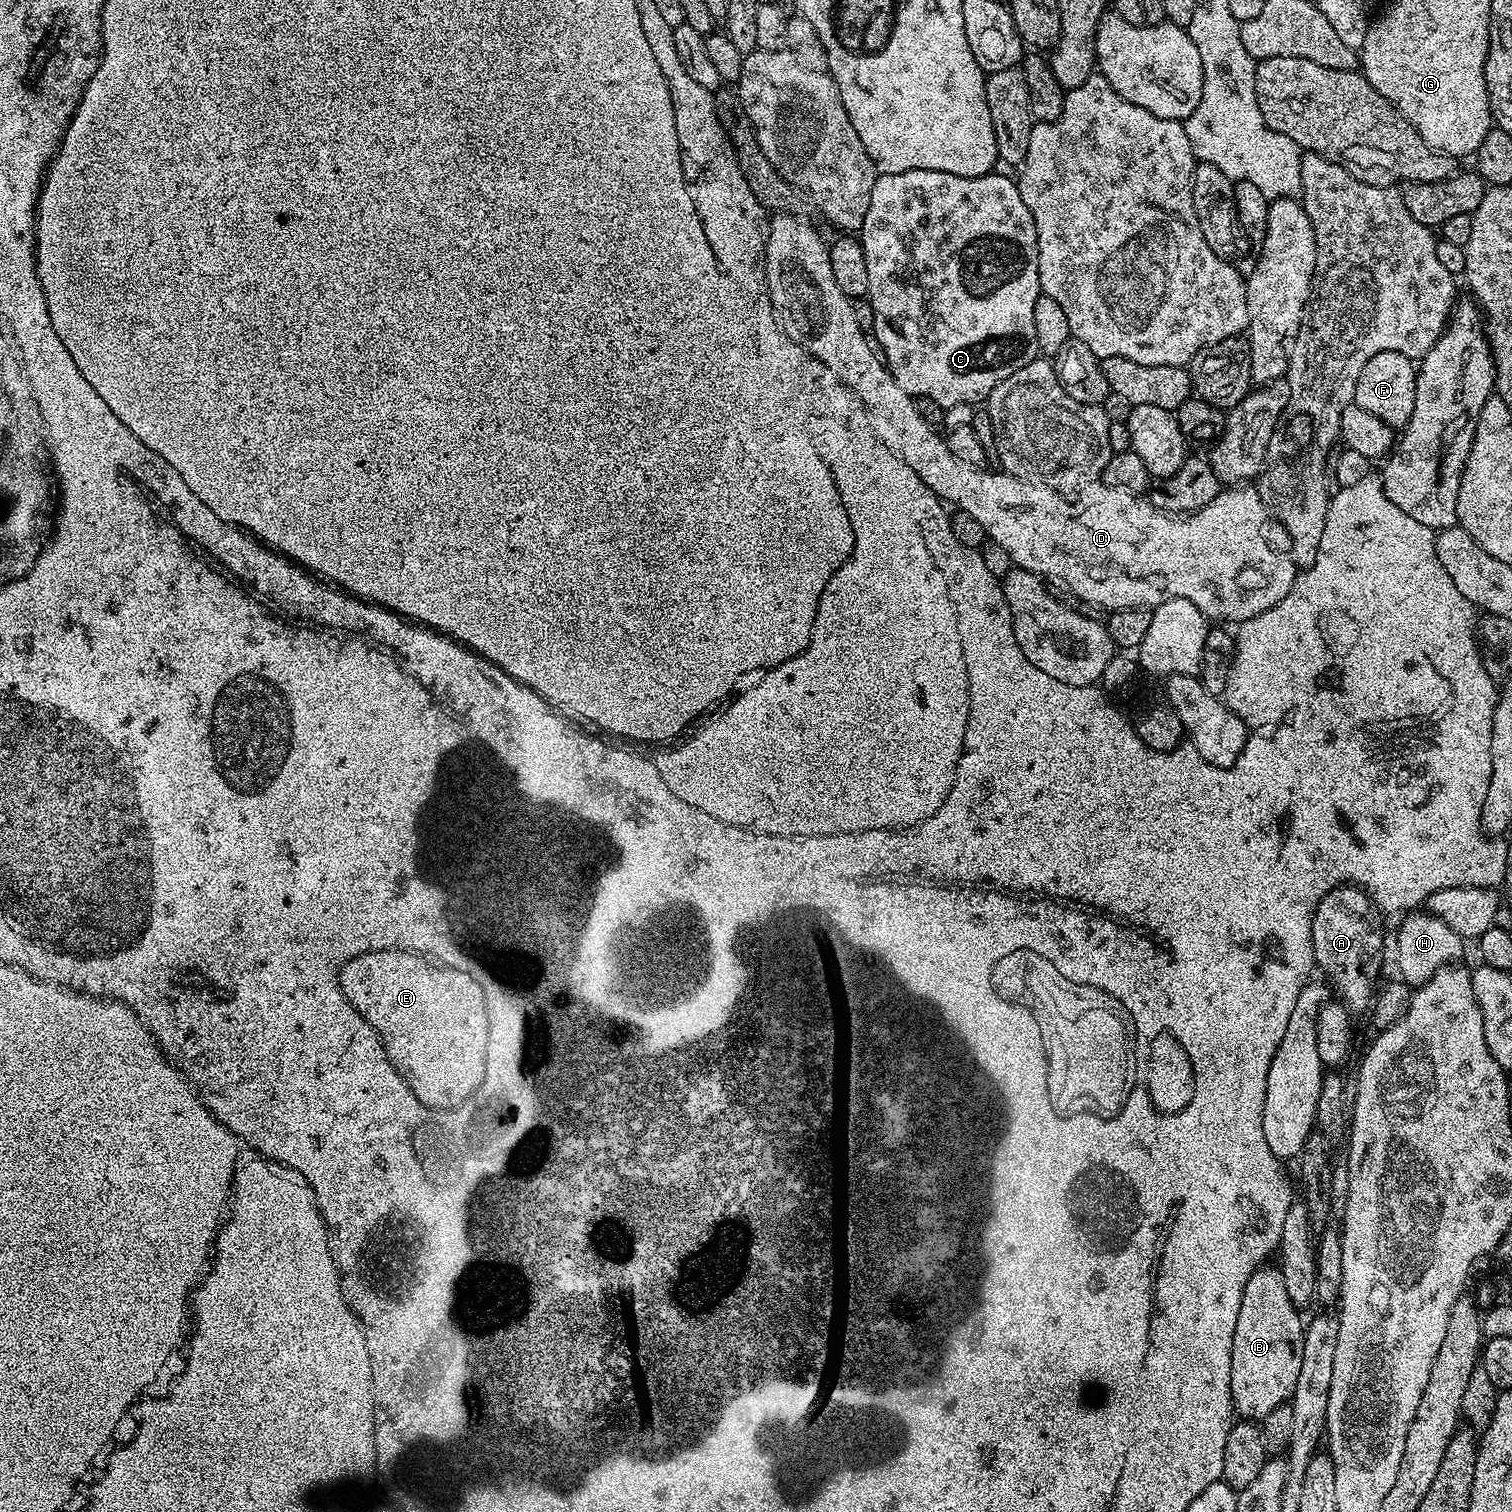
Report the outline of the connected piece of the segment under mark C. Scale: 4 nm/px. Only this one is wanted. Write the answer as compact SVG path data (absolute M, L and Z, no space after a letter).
M906 170L898 174L885 172L877 175L874 190L870 190L870 210L866 210L866 218L858 230L858 239L866 254L866 275L870 278L867 298L874 308L874 340L886 367L906 394L913 398L934 398L934 402L944 409L959 404L976 406L979 400L980 403L987 401L998 382L1010 378L1014 370L1022 370L1022 366L1034 362L1041 355L1038 334L1034 334L1034 302L1038 302L1042 294L1038 278L1036 223L1026 202L1022 202L1019 183L1013 177L1011 180L1008 176L996 175L959 176L938 170Z

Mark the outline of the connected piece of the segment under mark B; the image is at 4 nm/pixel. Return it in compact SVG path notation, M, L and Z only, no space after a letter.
M1261 1266L1257 1268L1256 1273L1244 1284L1244 1293L1242 1294L1242 1302L1238 1306L1238 1320L1234 1326L1234 1338L1232 1339L1232 1349L1230 1350L1229 1394L1231 1396L1232 1410L1237 1417L1243 1418L1248 1422L1259 1422L1280 1404L1288 1404L1292 1399L1294 1386L1298 1382L1298 1370L1302 1370L1302 1354L1300 1352L1304 1348L1305 1325L1302 1320L1300 1324L1300 1316L1296 1313L1299 1311L1286 1294L1285 1287L1282 1286L1279 1271L1275 1267L1268 1267Z

